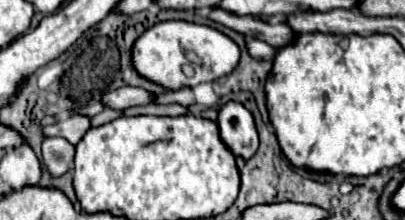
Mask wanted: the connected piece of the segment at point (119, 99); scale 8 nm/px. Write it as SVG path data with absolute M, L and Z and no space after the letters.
M122 87L122 89L106 93L102 101L106 107L112 107L112 109L128 109L128 107L138 107L138 105L150 105L152 93L140 87Z

